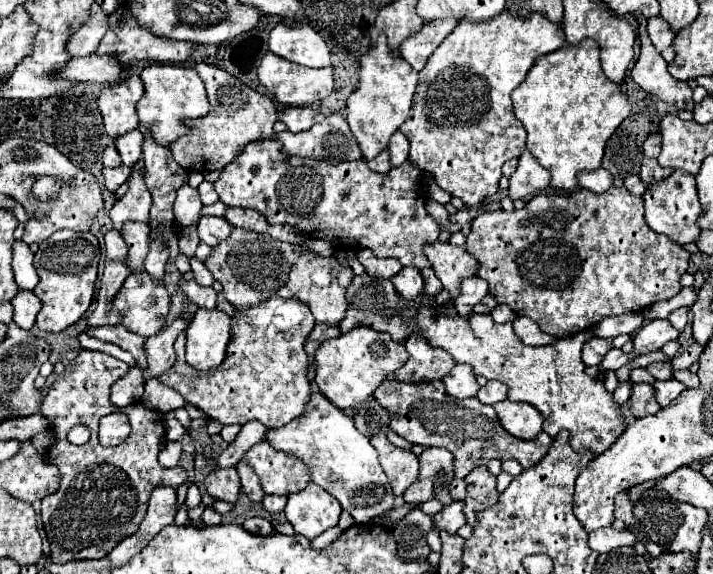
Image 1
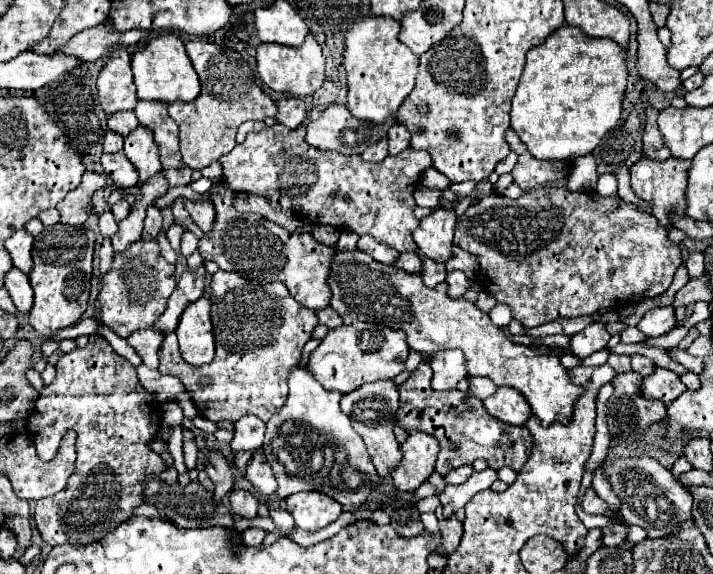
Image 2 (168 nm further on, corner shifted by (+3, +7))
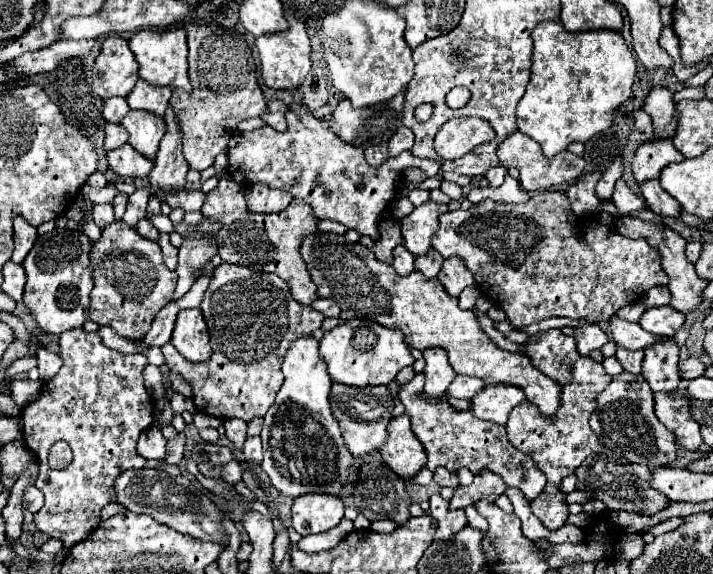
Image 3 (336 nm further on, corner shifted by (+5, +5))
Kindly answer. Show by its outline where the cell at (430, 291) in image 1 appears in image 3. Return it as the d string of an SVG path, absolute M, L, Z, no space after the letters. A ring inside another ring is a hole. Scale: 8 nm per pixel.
M430 251L426 257L416 257L416 269L426 277L426 279L432 279L438 275L440 267L442 267L442 261L444 257L438 253L438 251Z

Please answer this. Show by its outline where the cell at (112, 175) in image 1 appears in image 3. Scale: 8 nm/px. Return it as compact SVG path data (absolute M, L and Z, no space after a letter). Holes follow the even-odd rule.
M128 143L124 147L108 151L106 157L112 171L120 177L148 177L152 169L152 163L146 161L146 157L142 157L140 153L134 153Z

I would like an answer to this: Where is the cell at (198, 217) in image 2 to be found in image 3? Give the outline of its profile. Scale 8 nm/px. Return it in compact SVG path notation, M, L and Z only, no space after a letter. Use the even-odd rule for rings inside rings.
M180 190L174 193L169 193L168 197L166 197L166 201L171 208L181 208L185 212L201 210L205 199L206 194L199 190L194 190L187 193Z

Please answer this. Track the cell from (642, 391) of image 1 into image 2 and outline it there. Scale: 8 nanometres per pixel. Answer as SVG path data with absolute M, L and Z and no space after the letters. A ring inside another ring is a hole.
M628 371L628 373L616 375L612 379L614 393L608 399L608 403L606 403L606 407L608 407L608 429L610 429L610 435L616 441L622 441L622 443L628 443L628 445L640 443L642 437L644 437L644 433L648 431L648 427L654 425L654 423L660 423L664 419L664 415L666 415L666 405L662 401L644 397L642 391L640 391L640 383L642 383L642 377L636 371Z

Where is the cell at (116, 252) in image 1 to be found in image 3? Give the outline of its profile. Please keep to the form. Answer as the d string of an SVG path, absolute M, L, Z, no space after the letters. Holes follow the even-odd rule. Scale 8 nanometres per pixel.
M110 203L96 205L96 207L94 207L94 211L92 211L92 219L94 219L94 223L96 223L100 229L108 227L112 221L116 221L114 211L112 211L112 205L110 205Z

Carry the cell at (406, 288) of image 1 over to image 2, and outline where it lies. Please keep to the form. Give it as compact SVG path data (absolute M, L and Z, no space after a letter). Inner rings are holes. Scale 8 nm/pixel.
M402 253L394 265L404 269L406 273L420 273L422 271L422 261L420 261L418 253Z

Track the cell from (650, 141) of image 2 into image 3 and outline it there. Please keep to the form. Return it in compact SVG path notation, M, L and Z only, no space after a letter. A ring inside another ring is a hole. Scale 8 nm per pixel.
M652 89L644 101L644 111L650 113L654 125L654 139L674 137L674 101L672 91Z

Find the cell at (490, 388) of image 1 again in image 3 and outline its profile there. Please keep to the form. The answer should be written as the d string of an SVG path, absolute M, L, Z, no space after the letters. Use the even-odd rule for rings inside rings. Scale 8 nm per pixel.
M456 375L456 379L452 381L448 395L458 397L458 399L472 399L474 395L478 395L486 385L476 377L466 377L466 375Z

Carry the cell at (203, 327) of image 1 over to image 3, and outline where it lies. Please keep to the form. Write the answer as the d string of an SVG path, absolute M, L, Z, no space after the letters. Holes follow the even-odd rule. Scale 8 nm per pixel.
M184 309L178 313L176 327L172 333L172 345L188 361L206 361L212 355L208 329L200 309Z

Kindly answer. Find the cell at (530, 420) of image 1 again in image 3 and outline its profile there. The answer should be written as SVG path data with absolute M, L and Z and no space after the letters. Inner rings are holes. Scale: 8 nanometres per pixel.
M488 385L478 397L472 399L472 413L478 419L492 421L496 425L506 425L510 411L526 401L522 389L512 385Z

